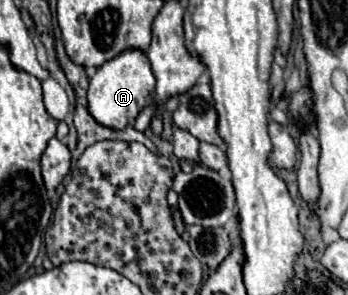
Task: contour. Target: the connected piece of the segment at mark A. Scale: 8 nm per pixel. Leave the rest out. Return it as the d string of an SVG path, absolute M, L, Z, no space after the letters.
M129 48L119 56L111 58L109 62L105 62L103 66L99 66L93 78L89 80L89 92L87 92L89 112L99 124L121 130L147 106L153 88L155 88L155 76L149 58L145 56L143 50Z

